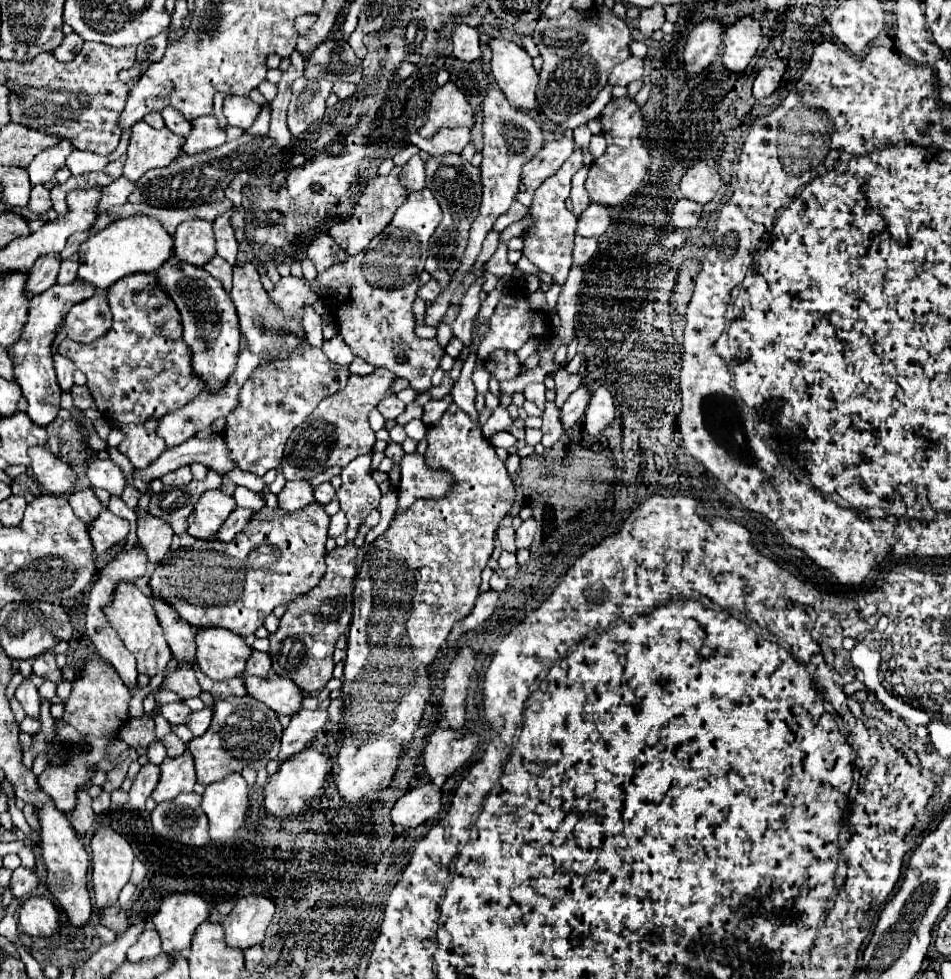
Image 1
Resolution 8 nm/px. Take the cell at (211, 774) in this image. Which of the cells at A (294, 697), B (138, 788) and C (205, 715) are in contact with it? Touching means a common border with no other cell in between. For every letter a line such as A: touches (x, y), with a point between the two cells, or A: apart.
A: touches (263, 703)
B: apart
C: touches (209, 725)

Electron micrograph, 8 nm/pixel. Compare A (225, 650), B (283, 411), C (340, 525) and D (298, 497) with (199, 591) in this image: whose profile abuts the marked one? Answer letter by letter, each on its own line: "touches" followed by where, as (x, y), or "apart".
A: touches (224, 629)
B: apart
C: touches (328, 525)
D: touches (296, 510)

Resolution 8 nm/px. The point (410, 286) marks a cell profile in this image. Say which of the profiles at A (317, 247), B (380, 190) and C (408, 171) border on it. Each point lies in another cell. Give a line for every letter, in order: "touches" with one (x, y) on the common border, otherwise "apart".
A: touches (335, 265)
B: touches (383, 229)
C: touches (417, 191)

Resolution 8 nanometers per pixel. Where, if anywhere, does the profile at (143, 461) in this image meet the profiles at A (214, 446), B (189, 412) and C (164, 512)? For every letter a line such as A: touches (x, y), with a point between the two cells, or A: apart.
A: touches (153, 461)
B: touches (159, 435)
C: apart

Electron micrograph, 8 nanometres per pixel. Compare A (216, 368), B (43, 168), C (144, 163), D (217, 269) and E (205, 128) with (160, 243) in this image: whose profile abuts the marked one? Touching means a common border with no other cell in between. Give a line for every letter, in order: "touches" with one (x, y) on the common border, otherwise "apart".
A: touches (163, 263)
B: apart
C: apart
D: apart
E: apart

